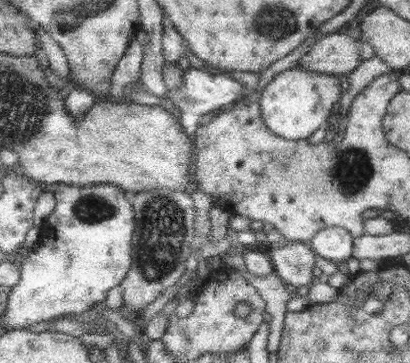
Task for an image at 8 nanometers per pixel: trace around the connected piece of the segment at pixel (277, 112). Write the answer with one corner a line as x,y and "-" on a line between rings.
300,65
284,70
267,84
258,101
262,121
270,131
283,138
310,138
314,131
325,125
334,105
341,98
341,88
336,75
304,71

